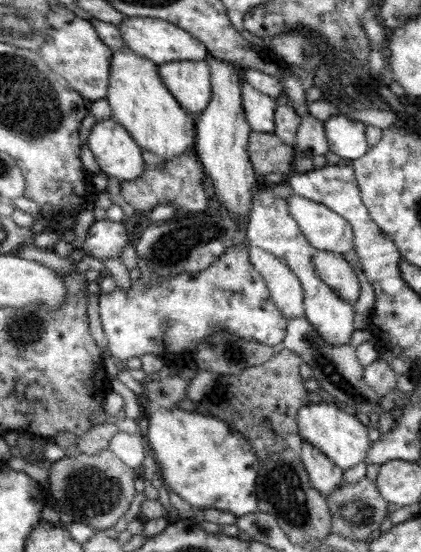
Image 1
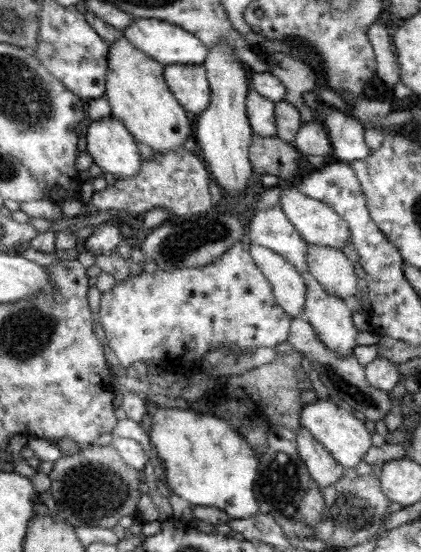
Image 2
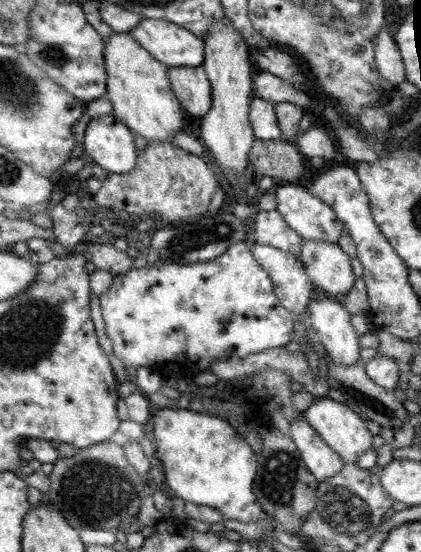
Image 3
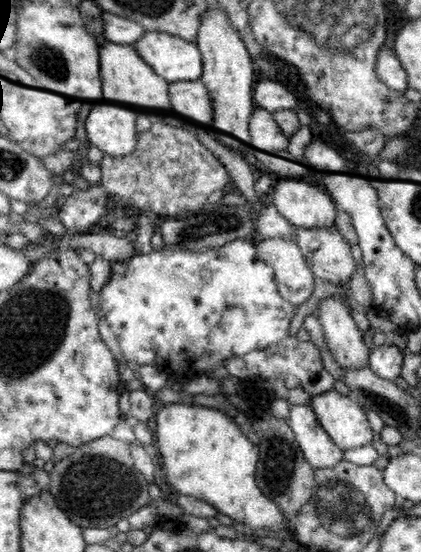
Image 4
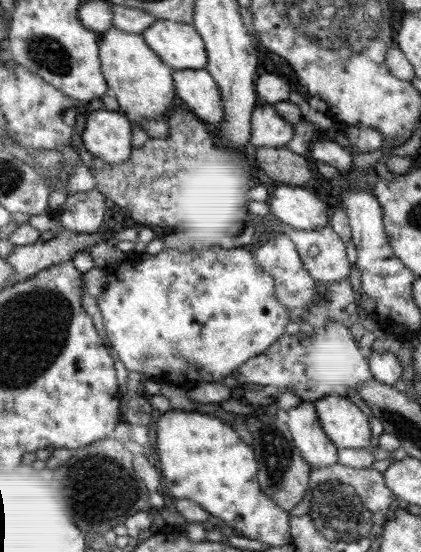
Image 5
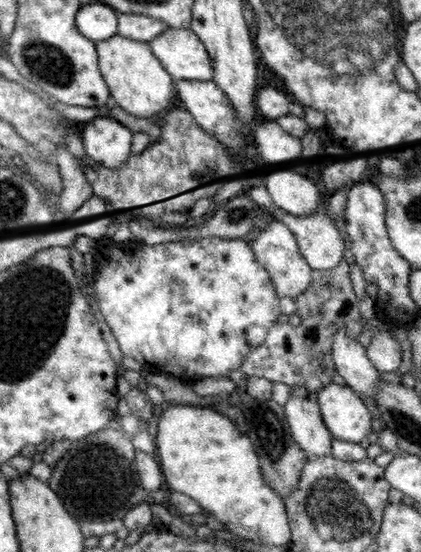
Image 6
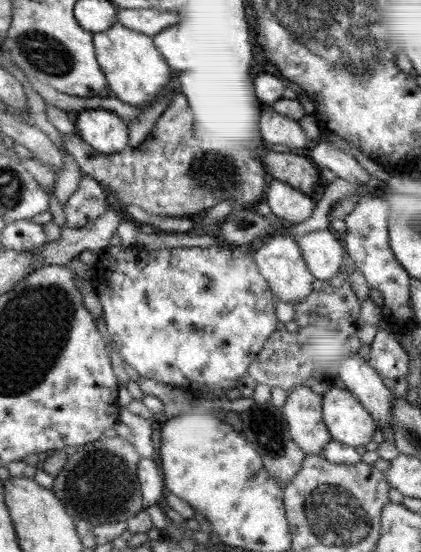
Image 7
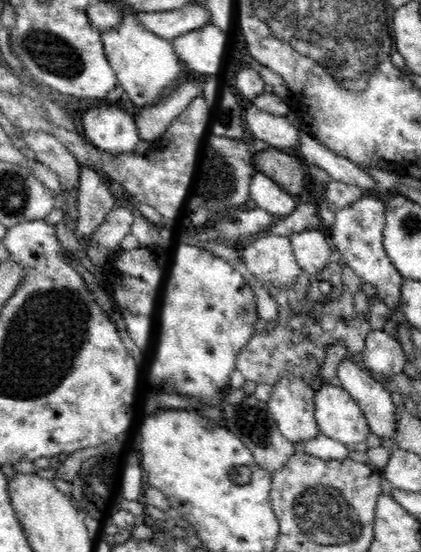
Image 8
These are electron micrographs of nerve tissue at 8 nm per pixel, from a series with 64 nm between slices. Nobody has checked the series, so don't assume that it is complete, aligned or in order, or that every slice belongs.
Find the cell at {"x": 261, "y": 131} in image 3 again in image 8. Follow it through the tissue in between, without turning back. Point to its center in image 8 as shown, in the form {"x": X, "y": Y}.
{"x": 269, "y": 130}

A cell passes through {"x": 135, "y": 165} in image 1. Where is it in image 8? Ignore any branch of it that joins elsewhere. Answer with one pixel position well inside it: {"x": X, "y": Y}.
{"x": 112, "y": 129}

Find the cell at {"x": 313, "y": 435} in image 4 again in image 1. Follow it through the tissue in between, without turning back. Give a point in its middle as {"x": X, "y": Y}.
{"x": 323, "y": 476}

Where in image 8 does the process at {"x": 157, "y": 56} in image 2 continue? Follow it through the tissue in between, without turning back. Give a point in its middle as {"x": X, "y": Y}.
{"x": 206, "y": 51}

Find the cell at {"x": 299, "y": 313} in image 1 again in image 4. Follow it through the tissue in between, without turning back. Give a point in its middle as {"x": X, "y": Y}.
{"x": 293, "y": 279}

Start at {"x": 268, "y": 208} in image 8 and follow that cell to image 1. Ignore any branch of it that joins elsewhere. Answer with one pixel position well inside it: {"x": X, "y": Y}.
{"x": 324, "y": 230}

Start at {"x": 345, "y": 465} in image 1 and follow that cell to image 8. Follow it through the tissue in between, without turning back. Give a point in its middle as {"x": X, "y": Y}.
{"x": 336, "y": 413}

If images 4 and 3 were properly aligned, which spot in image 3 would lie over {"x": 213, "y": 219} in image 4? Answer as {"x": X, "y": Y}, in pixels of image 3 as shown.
{"x": 211, "y": 227}

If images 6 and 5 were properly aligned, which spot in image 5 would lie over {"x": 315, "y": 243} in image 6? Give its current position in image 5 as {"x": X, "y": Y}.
{"x": 317, "y": 254}

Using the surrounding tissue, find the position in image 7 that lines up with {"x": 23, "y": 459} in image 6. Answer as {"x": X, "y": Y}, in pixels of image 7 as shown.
{"x": 25, "y": 467}

